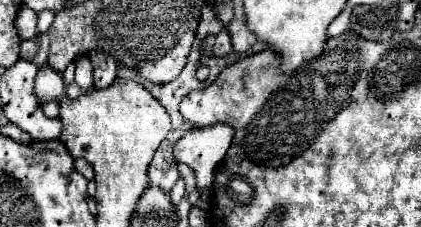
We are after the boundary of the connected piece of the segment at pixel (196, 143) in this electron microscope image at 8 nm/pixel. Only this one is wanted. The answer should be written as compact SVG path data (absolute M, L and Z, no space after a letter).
M212 125L204 129L190 129L174 145L174 159L186 163L190 169L196 171L196 189L200 191L200 199L204 201L212 199L212 173L224 159L230 143L232 127Z

